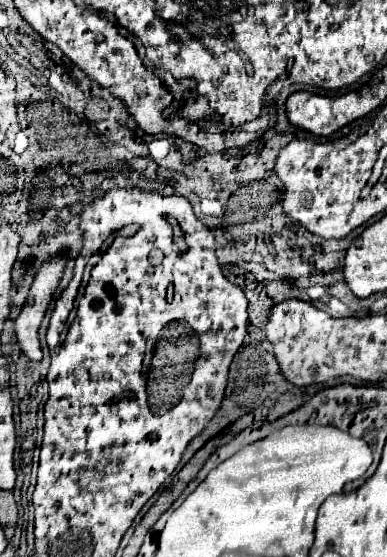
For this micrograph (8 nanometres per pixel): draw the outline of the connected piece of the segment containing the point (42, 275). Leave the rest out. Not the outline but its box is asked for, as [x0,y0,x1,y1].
[16,257,64,361]

